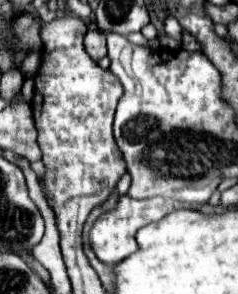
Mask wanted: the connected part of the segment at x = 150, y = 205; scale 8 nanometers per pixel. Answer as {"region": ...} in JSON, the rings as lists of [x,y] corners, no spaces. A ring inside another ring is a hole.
{"region":[[[124,194],[120,198],[120,204],[104,214],[102,218],[96,220],[96,224],[92,226],[92,232],[90,232],[90,242],[92,242],[92,250],[94,254],[104,262],[104,264],[110,264],[110,266],[116,266],[120,264],[124,258],[128,258],[130,254],[134,254],[138,250],[138,242],[136,242],[136,232],[150,224],[150,222],[158,222],[162,220],[166,214],[170,212],[170,206],[166,204],[164,198],[156,196],[156,198],[146,198],[146,200],[134,200],[130,198],[128,194]]]}

